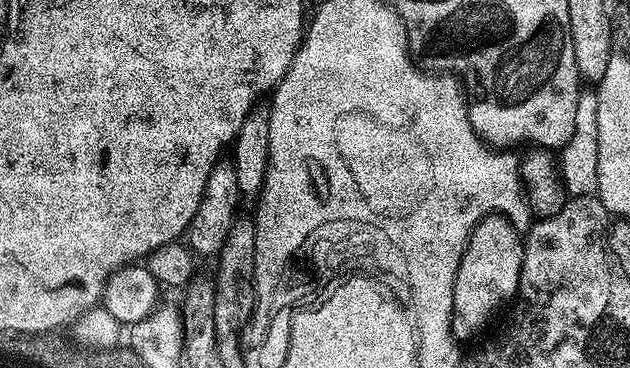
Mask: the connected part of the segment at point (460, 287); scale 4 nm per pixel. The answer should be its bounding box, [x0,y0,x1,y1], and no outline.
[451,216,525,342]

